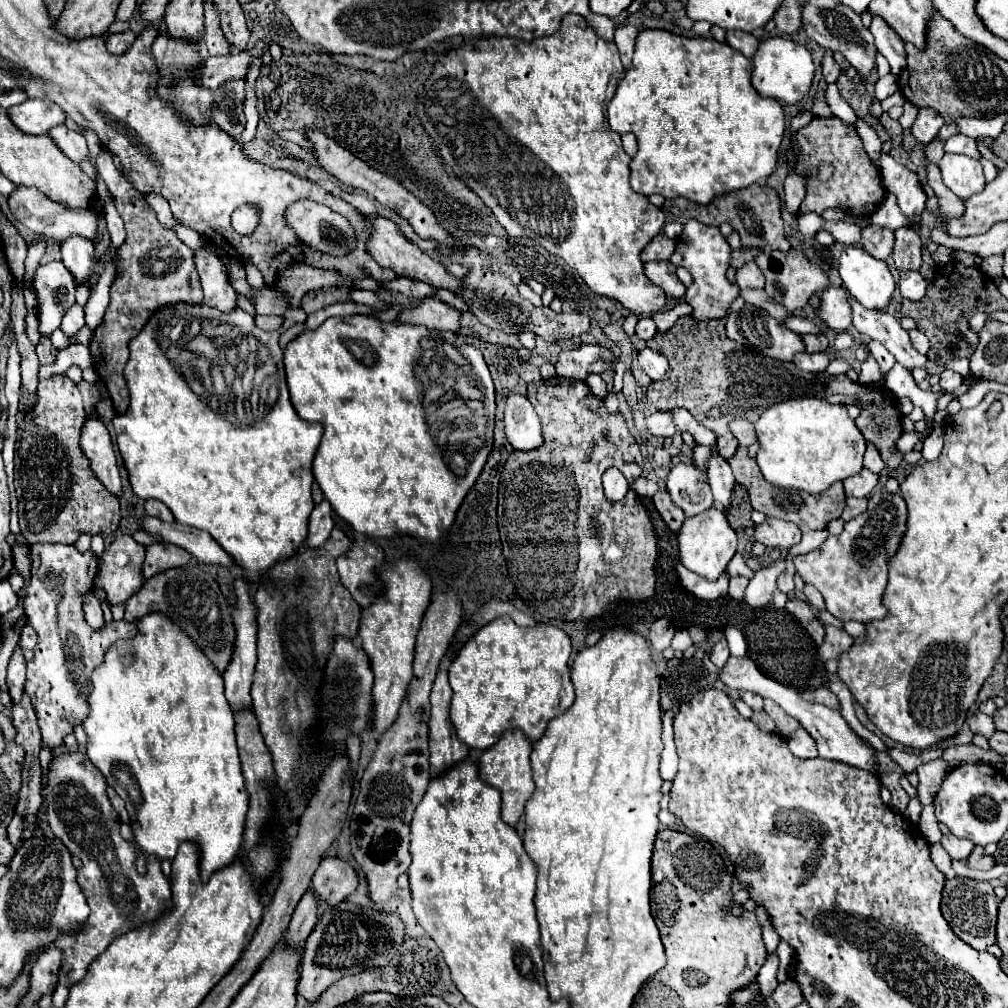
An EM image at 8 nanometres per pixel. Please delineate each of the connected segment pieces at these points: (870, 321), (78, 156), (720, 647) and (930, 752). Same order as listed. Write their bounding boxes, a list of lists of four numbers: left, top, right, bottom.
[[850,297,928,369],[48,125,90,163],[712,637,730,669],[888,749,942,773]]

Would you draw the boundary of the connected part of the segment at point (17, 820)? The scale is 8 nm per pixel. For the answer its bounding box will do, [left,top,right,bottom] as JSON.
[8,813,22,847]

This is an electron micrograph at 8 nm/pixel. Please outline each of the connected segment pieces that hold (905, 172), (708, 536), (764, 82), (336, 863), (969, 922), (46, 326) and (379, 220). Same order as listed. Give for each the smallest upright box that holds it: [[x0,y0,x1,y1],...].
[[880,155,926,217],[678,507,738,581],[752,37,814,105],[312,857,358,903],[942,877,1000,951],[34,263,76,337],[368,217,464,293]]

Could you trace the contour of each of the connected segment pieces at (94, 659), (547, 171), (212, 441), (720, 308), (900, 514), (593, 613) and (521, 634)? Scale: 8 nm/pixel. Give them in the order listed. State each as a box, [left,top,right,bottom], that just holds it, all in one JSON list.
[[24,543,136,749],[416,15,666,315],[112,303,322,583],[670,219,738,321],[794,491,906,623],[498,379,658,621],[448,615,574,749]]

